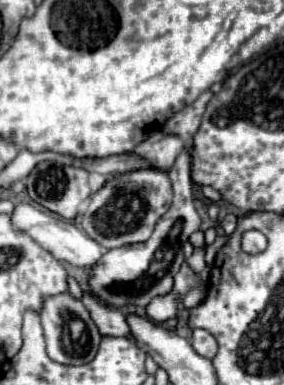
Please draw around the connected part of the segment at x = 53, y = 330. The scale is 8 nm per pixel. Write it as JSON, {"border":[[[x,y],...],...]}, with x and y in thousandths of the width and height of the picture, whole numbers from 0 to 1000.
{"border":[[[246,758],[169,769],[148,784],[141,826],[148,826],[169,925],[183,935],[197,935],[211,945],[239,945],[239,951],[282,951],[282,945],[310,945],[338,925],[359,873],[338,857],[338,842],[324,836],[289,779],[261,774]]]}

